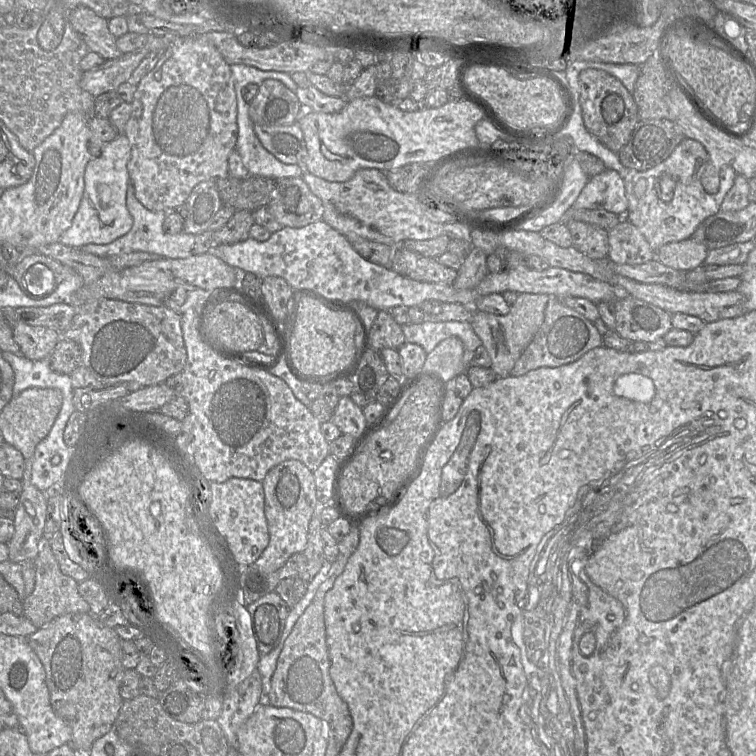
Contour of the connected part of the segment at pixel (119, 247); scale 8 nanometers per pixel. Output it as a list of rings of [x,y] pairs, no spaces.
[[[129,179],[128,190],[127,190],[127,196],[126,196],[126,205],[127,205],[127,209],[128,209],[129,213],[133,217],[133,226],[127,234],[125,234],[124,236],[122,236],[108,244],[88,244],[88,245],[81,247],[80,249],[82,249],[83,251],[85,251],[89,254],[93,254],[93,255],[96,255],[96,256],[99,256],[102,258],[109,258],[112,256],[117,256],[120,254],[126,254],[126,253],[131,253],[131,252],[136,252],[136,251],[157,254],[157,255],[160,255],[161,257],[163,257],[163,259],[165,259],[165,258],[184,259],[184,258],[189,257],[191,254],[193,254],[193,248],[194,248],[194,244],[196,241],[196,236],[194,234],[189,234],[184,231],[182,231],[178,234],[173,234],[173,235],[165,233],[163,230],[163,223],[166,218],[167,212],[166,211],[154,212],[154,211],[148,210],[136,198],[135,193],[134,193],[134,187],[130,183],[130,179]]]

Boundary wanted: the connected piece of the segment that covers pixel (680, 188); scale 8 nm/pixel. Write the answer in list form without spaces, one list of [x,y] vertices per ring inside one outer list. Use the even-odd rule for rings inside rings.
[[[685,138],[671,155],[658,165],[645,171],[625,168],[623,180],[628,209],[622,218],[639,229],[655,252],[667,243],[691,238],[705,219],[721,210],[724,197],[734,184],[736,171],[730,165],[723,166],[720,171],[719,190],[709,194],[701,183],[701,176],[708,161],[706,148],[697,140]]]

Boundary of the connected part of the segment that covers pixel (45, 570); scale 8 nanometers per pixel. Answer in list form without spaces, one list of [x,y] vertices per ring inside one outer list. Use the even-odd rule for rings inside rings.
[[[44,537],[39,541],[39,553],[32,564],[35,568],[35,587],[33,592],[23,600],[23,615],[38,629],[66,614],[90,613],[89,604],[79,593],[79,583],[62,573],[49,540]]]

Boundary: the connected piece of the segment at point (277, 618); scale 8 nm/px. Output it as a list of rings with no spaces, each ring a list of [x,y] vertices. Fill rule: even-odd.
[[[276,591],[270,592],[247,606],[254,637],[260,655],[272,651],[278,644],[289,614],[289,607]]]

